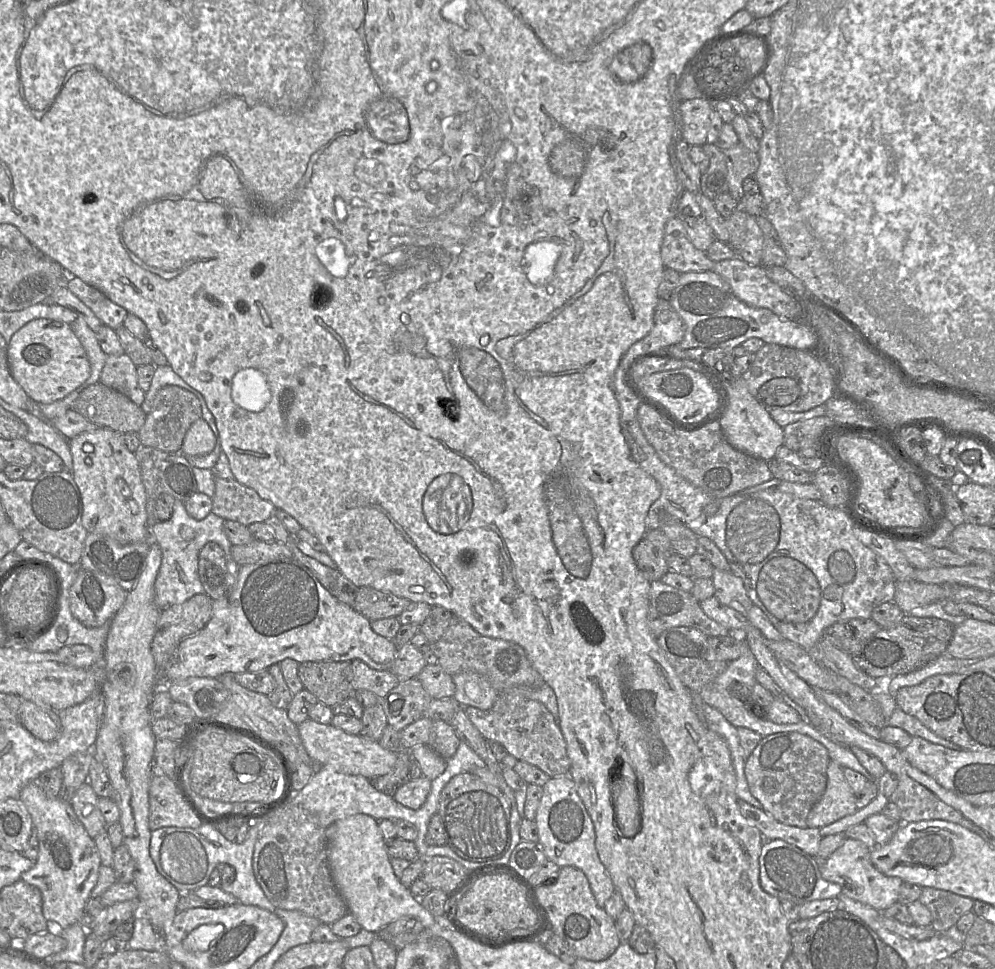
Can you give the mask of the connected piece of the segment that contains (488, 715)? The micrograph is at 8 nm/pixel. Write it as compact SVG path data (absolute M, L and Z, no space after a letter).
M502 691L498 692L498 697L489 710L472 706L463 708L487 741L502 744L516 759L538 767L550 777L570 775L566 741L556 719L541 702Z

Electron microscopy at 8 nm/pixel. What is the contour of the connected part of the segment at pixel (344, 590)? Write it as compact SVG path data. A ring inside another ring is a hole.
M296 539L289 541L293 558L309 568L320 581L320 583L339 601L352 606L356 597L358 587L346 578L337 568L330 568L318 562L314 558L302 553L297 545Z

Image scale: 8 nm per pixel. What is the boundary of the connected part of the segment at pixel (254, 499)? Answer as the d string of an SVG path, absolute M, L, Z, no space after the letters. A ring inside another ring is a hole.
M215 478L215 493L212 497L212 513L245 526L265 522L275 515L277 508L262 499L258 493L238 481Z

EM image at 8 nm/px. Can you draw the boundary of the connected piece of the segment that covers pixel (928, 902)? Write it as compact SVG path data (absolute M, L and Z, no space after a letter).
M922 887L918 899L931 913L931 927L936 933L945 932L967 912L972 911L974 900L950 891Z

